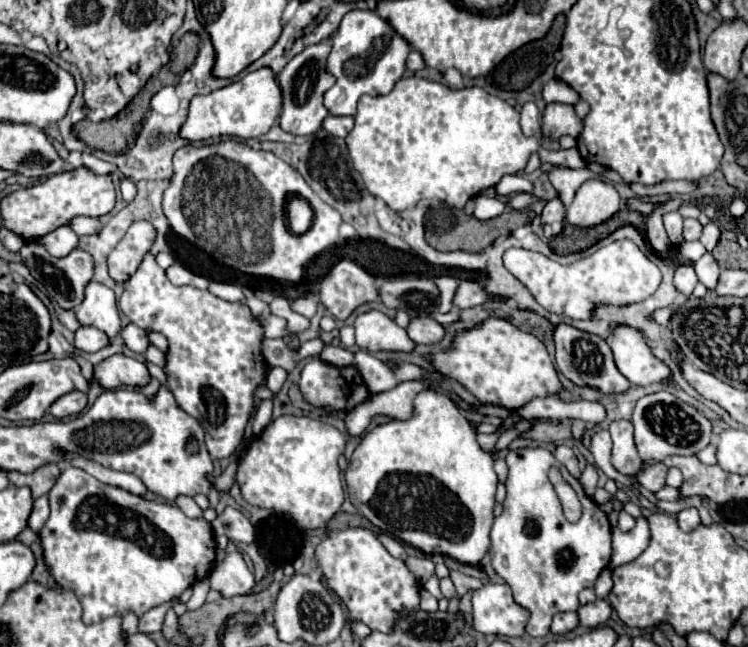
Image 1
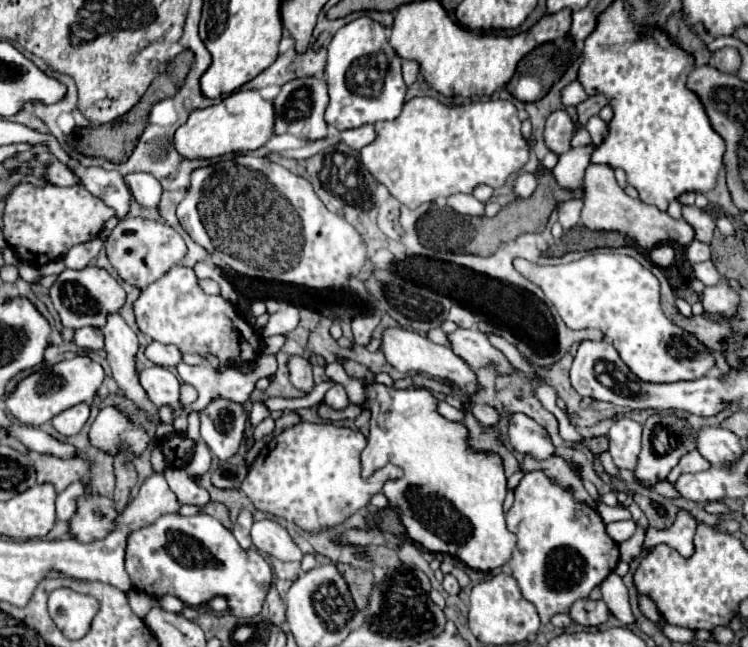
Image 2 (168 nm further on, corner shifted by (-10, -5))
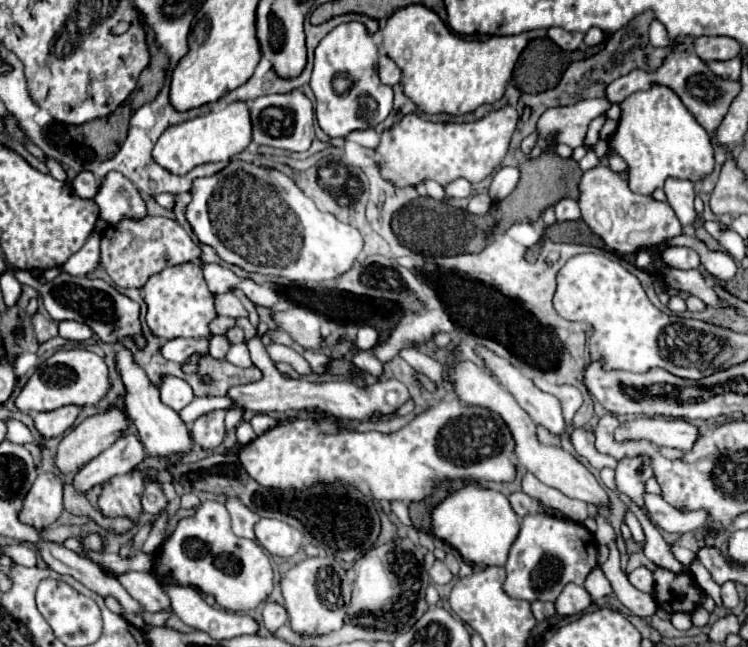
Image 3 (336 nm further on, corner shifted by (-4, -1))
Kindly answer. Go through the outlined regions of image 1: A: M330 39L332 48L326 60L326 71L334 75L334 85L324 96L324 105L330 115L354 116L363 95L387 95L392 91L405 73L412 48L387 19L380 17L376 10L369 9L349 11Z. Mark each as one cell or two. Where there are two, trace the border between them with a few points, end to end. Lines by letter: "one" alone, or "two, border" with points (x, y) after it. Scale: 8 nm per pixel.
A: one

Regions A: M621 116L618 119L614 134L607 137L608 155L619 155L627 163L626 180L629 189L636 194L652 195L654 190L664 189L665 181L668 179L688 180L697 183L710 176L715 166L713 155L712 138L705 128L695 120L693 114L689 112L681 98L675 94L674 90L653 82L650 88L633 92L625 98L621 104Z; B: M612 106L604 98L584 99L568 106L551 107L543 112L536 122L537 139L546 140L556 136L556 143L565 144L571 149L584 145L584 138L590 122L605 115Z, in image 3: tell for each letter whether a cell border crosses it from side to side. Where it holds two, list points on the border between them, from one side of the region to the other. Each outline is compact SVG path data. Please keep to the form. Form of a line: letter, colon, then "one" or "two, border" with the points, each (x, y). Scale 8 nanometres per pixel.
A: one
B: one

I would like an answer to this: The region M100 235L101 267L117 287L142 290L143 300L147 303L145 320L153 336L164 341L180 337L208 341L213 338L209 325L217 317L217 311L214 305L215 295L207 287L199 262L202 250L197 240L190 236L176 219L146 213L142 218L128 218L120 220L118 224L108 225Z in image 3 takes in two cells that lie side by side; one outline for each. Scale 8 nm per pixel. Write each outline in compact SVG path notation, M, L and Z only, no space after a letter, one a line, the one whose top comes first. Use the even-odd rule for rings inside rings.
M146 213L142 218L120 220L118 224L108 225L100 235L100 265L113 283L121 288L142 289L157 272L176 264L199 261L202 257L197 240L176 219L166 216Z
M184 262L165 268L151 276L141 290L147 303L146 324L153 336L164 341L180 337L208 341L213 338L209 325L217 317L215 295L207 287L201 262Z

